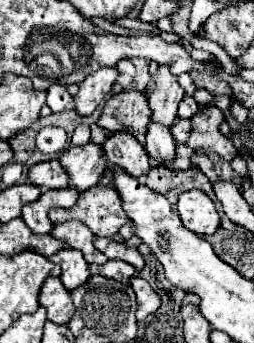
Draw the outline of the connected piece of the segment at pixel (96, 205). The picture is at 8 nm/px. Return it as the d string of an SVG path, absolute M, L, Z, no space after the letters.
M111 185L93 187L81 193L75 207L53 209L49 211L49 219L53 225L77 219L85 223L97 237L113 237L117 235L119 227L129 221L121 207L121 199Z

